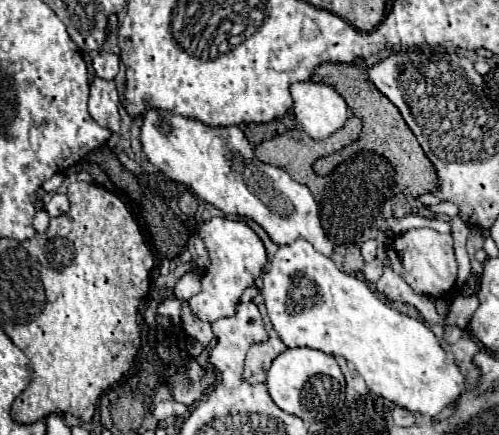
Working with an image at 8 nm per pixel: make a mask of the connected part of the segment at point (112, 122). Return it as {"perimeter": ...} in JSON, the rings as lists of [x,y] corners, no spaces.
{"perimeter":[[[94,78],[94,82],[90,84],[90,100],[88,100],[90,116],[110,132],[119,132],[119,107],[120,99],[114,82]]]}

